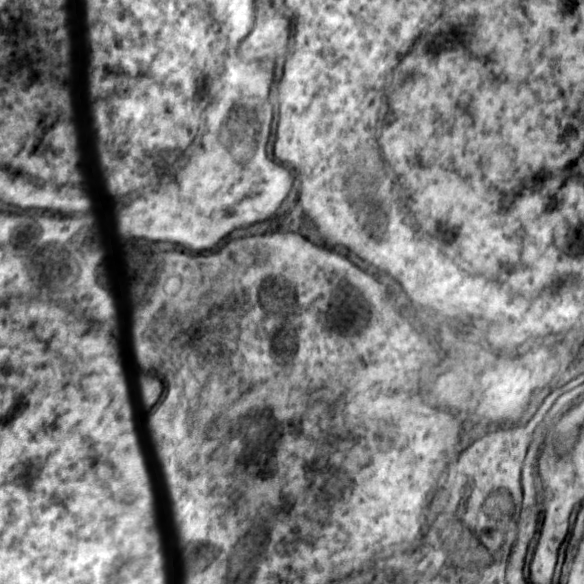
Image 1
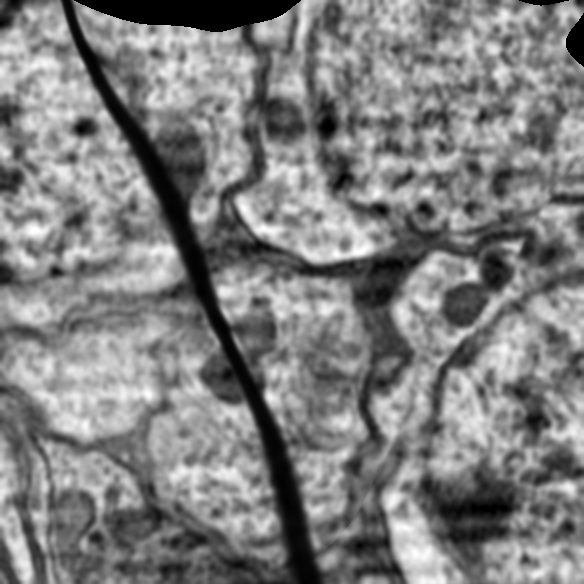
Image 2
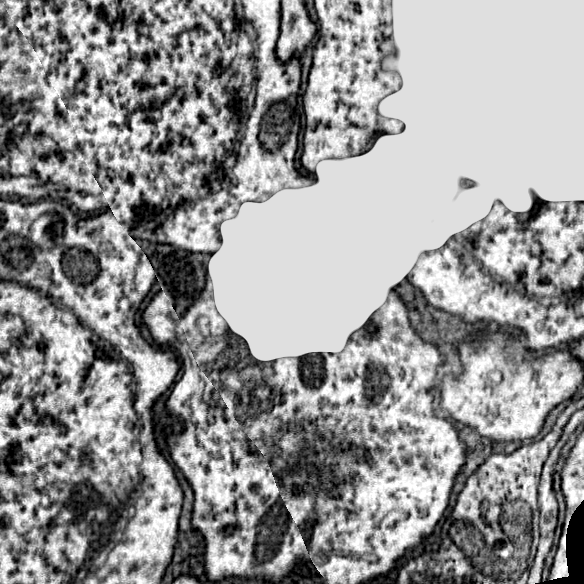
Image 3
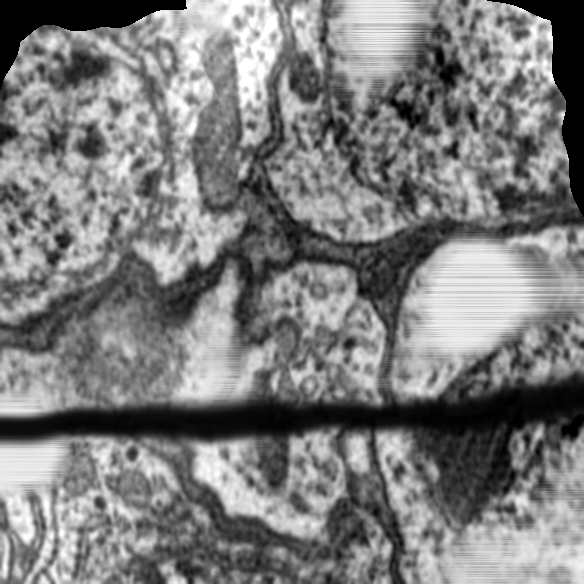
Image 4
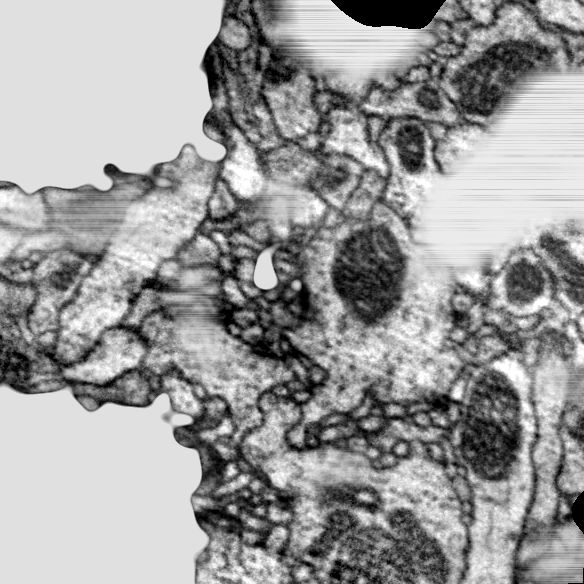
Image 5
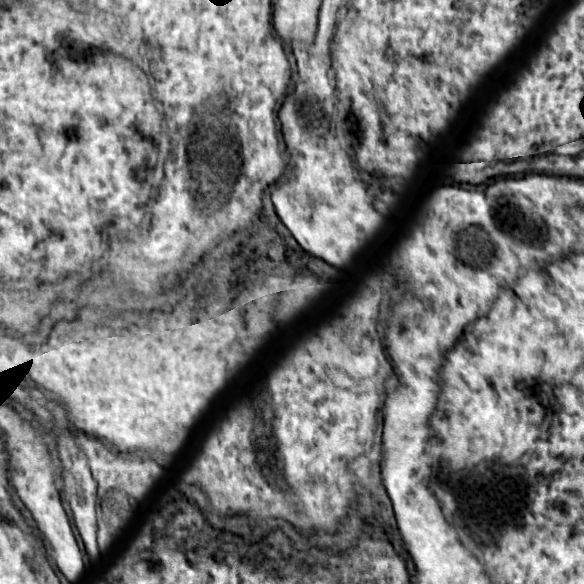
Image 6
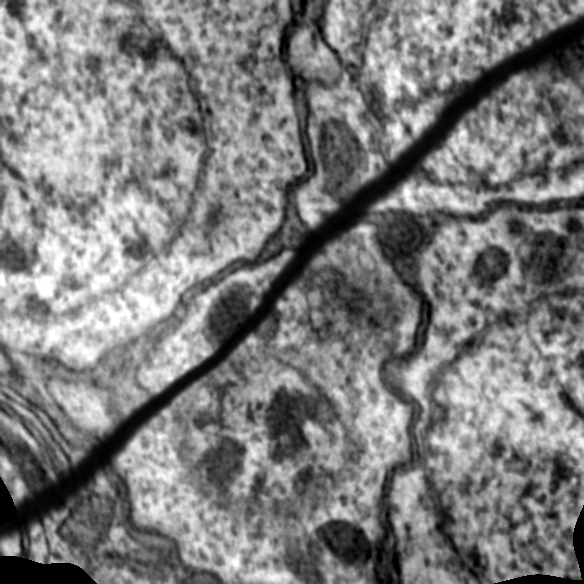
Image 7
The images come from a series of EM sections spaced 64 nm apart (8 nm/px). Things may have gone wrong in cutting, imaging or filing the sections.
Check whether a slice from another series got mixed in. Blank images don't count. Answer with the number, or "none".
5

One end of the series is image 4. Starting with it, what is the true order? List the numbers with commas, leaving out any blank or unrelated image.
4, 6, 2, 3, 1, 7

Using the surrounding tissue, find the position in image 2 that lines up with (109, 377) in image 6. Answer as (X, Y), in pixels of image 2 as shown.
(72, 378)

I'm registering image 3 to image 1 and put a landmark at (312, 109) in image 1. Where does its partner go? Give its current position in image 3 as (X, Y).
(335, 123)

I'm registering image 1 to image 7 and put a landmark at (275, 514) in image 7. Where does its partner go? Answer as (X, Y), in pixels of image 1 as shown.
(266, 532)

